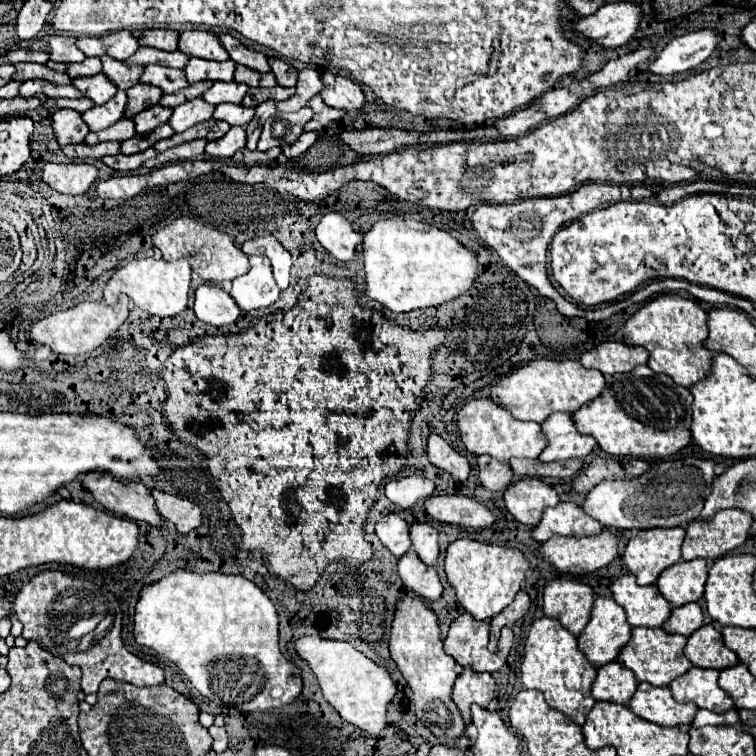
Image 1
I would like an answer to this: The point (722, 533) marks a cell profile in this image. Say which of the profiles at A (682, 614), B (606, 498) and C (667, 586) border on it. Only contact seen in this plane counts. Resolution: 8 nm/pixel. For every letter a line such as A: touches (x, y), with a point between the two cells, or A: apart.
A: apart
B: touches (692, 520)
C: touches (696, 558)

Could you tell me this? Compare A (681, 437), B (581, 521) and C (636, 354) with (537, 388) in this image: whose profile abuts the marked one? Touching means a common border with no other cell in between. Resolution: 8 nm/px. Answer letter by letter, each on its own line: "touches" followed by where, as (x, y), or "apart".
A: touches (594, 398)
B: apart
C: touches (592, 367)

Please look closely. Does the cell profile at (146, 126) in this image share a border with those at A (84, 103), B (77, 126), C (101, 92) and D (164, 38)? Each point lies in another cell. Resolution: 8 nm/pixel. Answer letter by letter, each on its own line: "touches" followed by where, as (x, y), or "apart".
A: apart
B: apart
C: apart
D: apart

